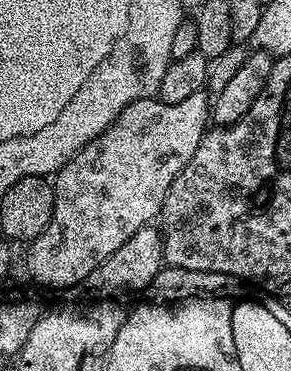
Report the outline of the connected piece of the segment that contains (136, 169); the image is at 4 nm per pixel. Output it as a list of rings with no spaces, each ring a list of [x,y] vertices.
[[[205,90],[195,92],[195,96],[187,96],[187,100],[179,100],[179,104],[167,104],[157,96],[135,100],[131,104],[127,104],[127,108],[123,108],[123,112],[119,112],[116,120],[98,138],[91,140],[62,170],[57,171],[53,182],[51,220],[47,224],[47,228],[43,228],[40,236],[34,238],[27,246],[27,250],[29,250],[29,270],[33,273],[34,280],[42,282],[45,286],[57,286],[56,288],[74,286],[79,280],[87,278],[95,268],[102,266],[116,250],[123,248],[123,244],[127,244],[127,240],[131,240],[131,236],[135,236],[135,232],[139,232],[139,228],[150,225],[161,213],[161,205],[165,199],[167,188],[171,188],[175,176],[179,176],[179,172],[183,172],[183,168],[191,160],[191,156],[195,156],[197,142],[203,140],[210,122],[211,98]]]

